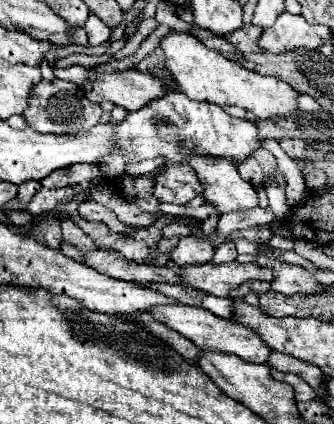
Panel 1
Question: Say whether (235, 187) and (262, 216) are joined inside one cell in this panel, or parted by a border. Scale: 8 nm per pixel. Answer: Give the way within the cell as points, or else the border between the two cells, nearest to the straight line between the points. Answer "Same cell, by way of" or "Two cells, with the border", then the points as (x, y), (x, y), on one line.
Two cells, with the border (220, 214), (232, 213), (235, 211), (250, 211), (259, 206)

